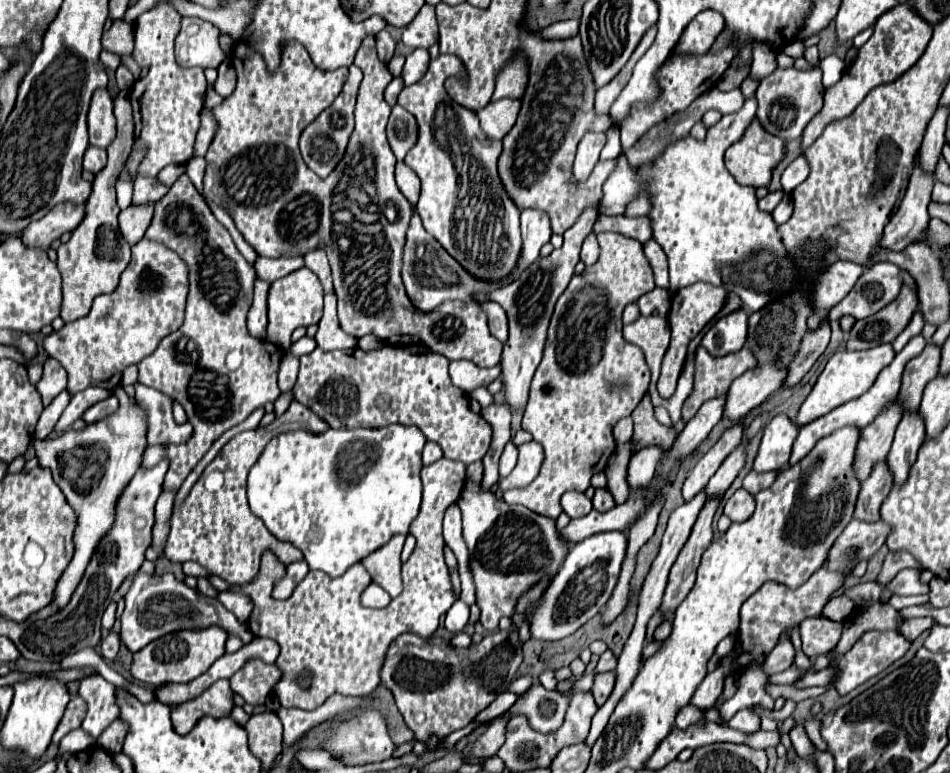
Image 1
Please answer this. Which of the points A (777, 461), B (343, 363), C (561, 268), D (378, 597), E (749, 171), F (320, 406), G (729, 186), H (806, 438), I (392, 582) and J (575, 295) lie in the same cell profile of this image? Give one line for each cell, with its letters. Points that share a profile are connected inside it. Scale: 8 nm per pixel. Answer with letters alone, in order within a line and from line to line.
A
B F
C
D
E
G
H
I
J

